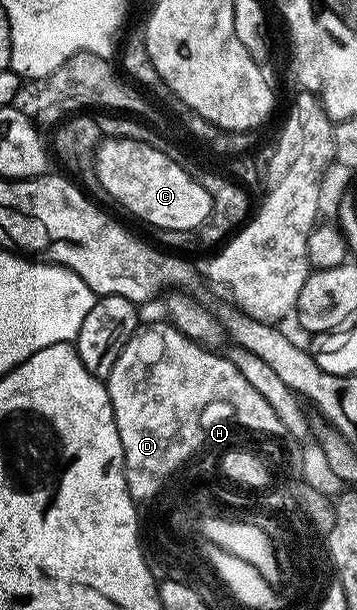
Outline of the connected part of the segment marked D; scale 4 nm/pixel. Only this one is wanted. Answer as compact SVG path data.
M170 323L146 325L129 339L117 363L113 363L113 371L105 379L113 419L117 423L117 435L121 435L125 479L132 498L153 493L167 472L195 448L198 440L195 417L199 414L199 405L207 401L207 361L211 361L215 354L210 348L190 341Z

